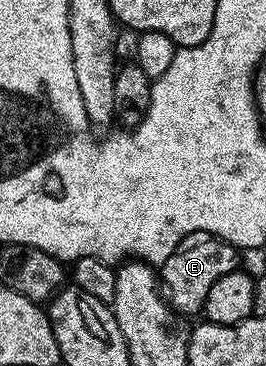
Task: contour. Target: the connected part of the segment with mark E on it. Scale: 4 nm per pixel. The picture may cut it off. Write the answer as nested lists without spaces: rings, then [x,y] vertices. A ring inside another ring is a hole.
[[[197,231],[189,234],[176,247],[173,255],[169,255],[169,259],[165,259],[165,263],[158,266],[157,280],[164,299],[180,315],[198,314],[209,295],[209,287],[213,287],[213,283],[217,283],[221,275],[229,275],[240,268],[239,257],[240,250],[211,233]]]

